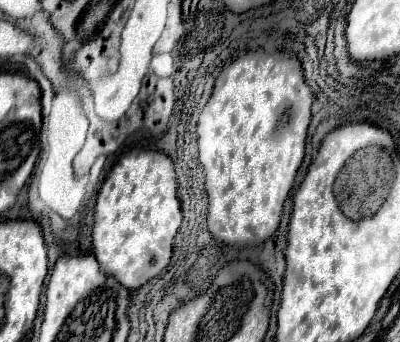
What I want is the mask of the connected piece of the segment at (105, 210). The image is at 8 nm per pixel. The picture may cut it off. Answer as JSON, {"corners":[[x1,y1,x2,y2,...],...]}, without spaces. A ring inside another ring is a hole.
{"corners":[[134,148,108,172,94,210,92,246,102,272,114,276,128,290,140,288,156,272,156,258,172,256,172,242,182,224,176,198,174,164,164,152]]}

